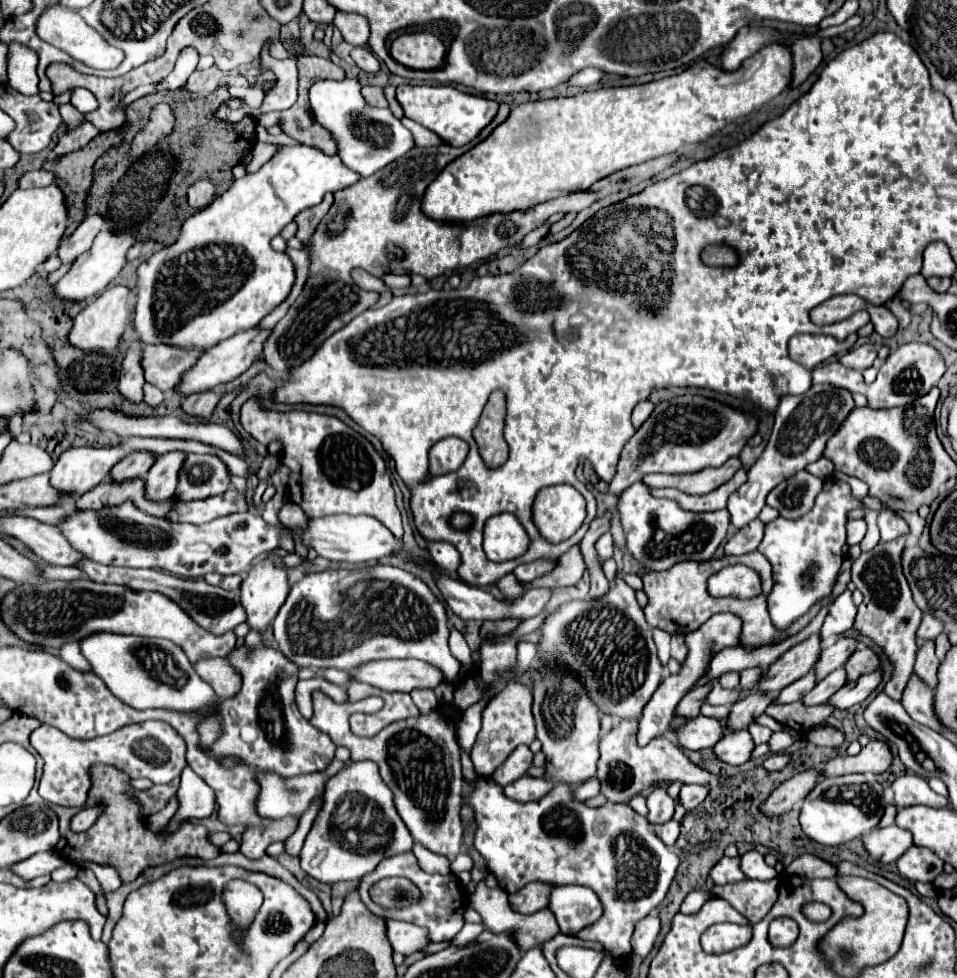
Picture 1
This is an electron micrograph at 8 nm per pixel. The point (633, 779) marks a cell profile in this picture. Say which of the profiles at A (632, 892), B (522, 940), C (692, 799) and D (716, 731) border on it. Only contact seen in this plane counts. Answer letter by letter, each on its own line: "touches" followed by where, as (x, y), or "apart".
A: touches (617, 803)
B: apart
C: touches (697, 784)
D: touches (676, 744)

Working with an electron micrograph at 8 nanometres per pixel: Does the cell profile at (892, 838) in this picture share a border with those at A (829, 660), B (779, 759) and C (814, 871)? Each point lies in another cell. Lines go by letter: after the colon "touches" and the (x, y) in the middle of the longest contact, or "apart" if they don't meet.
A: apart
B: apart
C: apart

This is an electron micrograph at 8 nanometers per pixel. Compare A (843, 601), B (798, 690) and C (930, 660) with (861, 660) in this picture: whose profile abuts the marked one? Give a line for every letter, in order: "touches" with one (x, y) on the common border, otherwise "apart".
A: apart
B: apart
C: apart

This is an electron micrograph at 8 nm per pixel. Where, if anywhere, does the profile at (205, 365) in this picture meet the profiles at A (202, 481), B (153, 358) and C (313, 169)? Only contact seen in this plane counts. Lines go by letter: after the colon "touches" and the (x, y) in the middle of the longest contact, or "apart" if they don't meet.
A: apart
B: touches (186, 369)
C: touches (229, 338)

